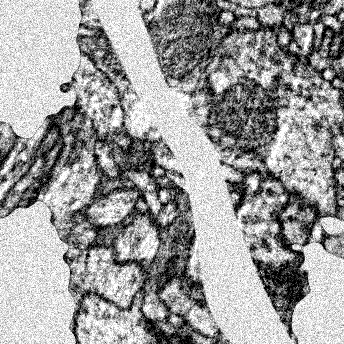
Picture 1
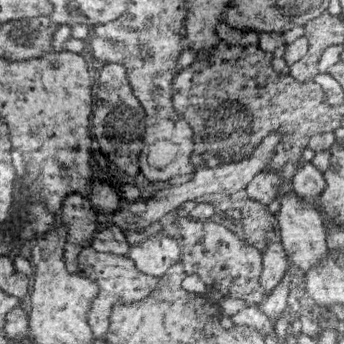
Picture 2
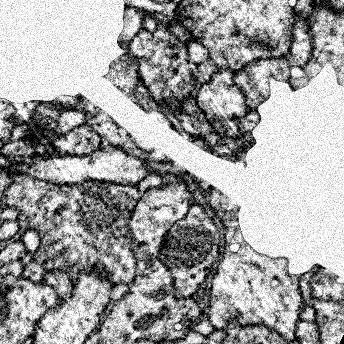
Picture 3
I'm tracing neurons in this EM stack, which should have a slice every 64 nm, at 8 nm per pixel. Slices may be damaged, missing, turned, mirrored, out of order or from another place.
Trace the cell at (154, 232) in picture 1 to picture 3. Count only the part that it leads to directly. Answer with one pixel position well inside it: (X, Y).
(219, 97)

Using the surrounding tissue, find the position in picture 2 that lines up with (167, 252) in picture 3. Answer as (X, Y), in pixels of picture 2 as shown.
(141, 117)

